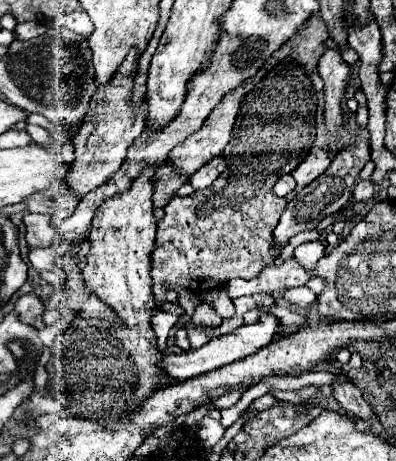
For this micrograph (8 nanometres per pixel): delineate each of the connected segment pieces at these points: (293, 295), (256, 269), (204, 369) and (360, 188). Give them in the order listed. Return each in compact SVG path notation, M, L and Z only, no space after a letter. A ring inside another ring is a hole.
M294 287L294 289L286 289L282 293L282 297L294 305L300 305L300 307L310 307L316 303L316 293L308 287Z
M280 63L264 77L244 99L240 101L240 111L232 129L232 139L220 153L220 157L226 159L228 167L218 181L212 183L212 187L194 191L188 197L174 197L166 205L164 219L158 219L158 231L156 231L156 247L152 249L152 293L156 299L156 307L160 303L178 303L178 297L174 297L174 285L184 287L189 291L210 291L226 285L230 279L254 279L266 265L274 263L274 259L280 257L280 251L272 251L272 231L286 207L286 201L274 195L272 187L276 179L284 173L290 173L292 169L302 163L302 159L308 155L310 147L316 139L316 109L318 109L318 97L314 91L314 85L308 75L294 75L294 79L284 83L280 81ZM162 283L170 283L170 289L166 291Z
M264 313L256 323L252 325L242 325L238 329L234 329L232 333L226 333L226 335L220 335L220 337L214 337L210 339L206 345L202 345L200 349L192 349L192 351L182 351L182 353L168 353L164 359L162 359L162 369L168 377L172 377L174 381L184 381L184 379L192 379L196 375L202 375L202 373L208 373L208 371L214 371L218 367L224 367L232 361L240 361L256 351L260 351L262 347L270 345L278 333L278 327L280 327L280 319L272 313Z
M358 183L356 189L354 189L354 199L356 201L368 201L370 197L373 197L375 188L372 183Z

